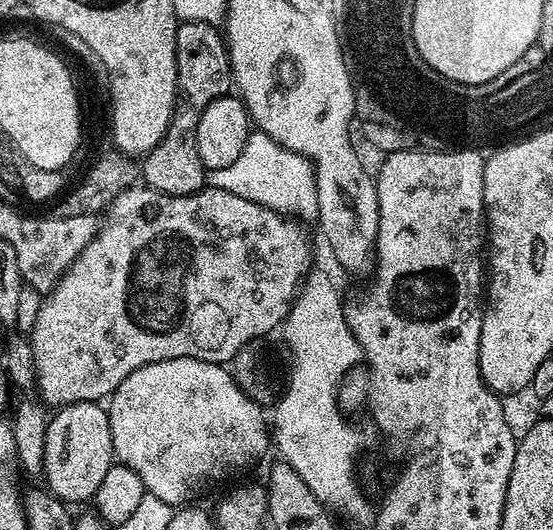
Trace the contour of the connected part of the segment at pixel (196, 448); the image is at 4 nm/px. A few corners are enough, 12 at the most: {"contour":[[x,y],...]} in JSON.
{"contour":[[227,366],[134,369],[106,410],[147,494],[191,504],[270,451]]}

